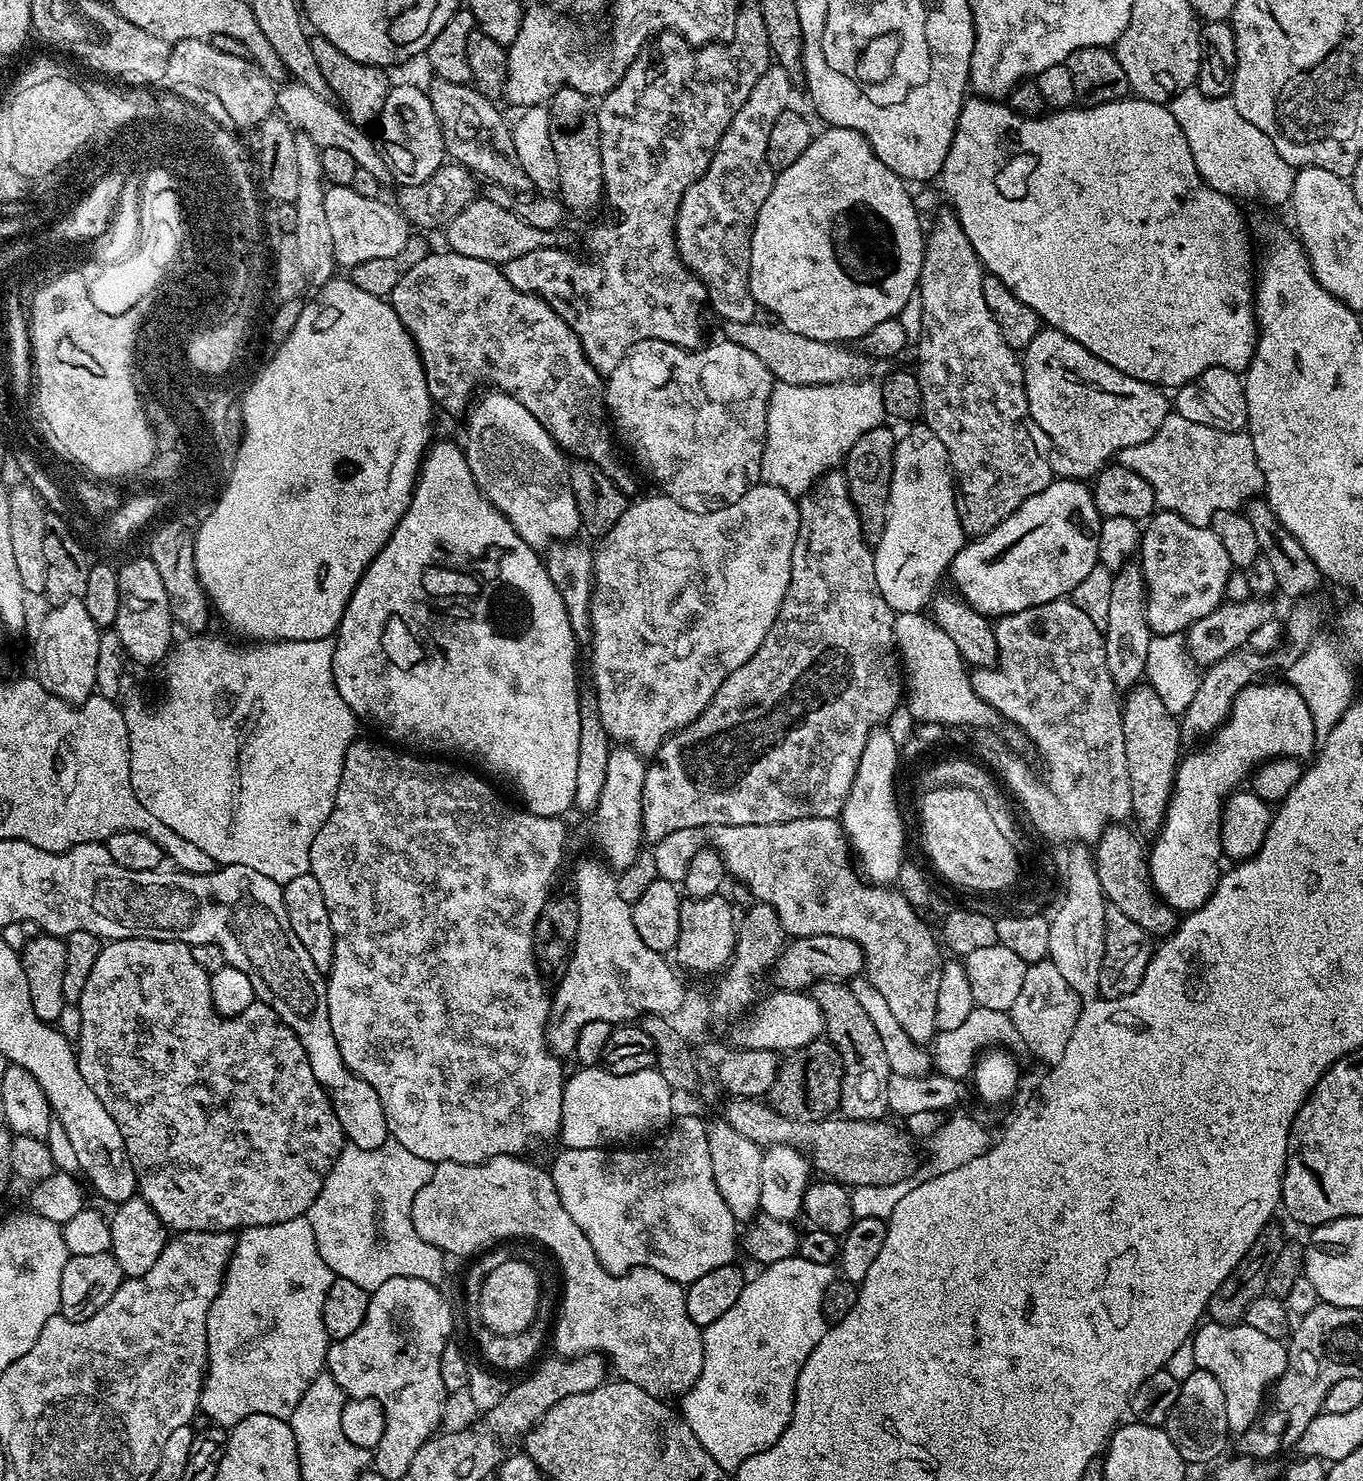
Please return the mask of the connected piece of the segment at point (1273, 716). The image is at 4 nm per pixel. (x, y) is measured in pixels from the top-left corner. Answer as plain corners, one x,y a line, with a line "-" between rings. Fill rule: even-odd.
1257,682
1241,689
1234,698
1232,712
1228,719
1207,741
1205,748
1183,757
1176,766
1176,781
1172,787
1172,797
1168,803
1168,812
1164,815
1164,825
1155,837
1156,845
1150,848
1150,867
1152,869
1152,886
1156,895
1165,904
1175,908
1177,913
1187,914
1194,906
1206,904
1210,890
1216,887
1216,855
1221,855
1220,820
1224,817
1225,803
1233,790
1253,775
1255,769
1267,760
1275,760
1282,756
1293,758
1311,757
1318,744
1314,718
1310,714
1310,706
1302,698
1302,694
1288,682
1282,684
1264,684

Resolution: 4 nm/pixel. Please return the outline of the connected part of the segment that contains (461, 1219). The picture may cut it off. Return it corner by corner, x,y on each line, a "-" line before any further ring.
489,1156
483,1163
476,1164
463,1164
462,1162
454,1162
453,1160
439,1161
432,1169
430,1182
426,1182
426,1186
422,1186
422,1190
418,1190
418,1194
414,1198
412,1221
414,1222
414,1230
418,1230
418,1234
421,1238
426,1242
430,1242
434,1247
440,1249
441,1252
447,1254
449,1257
468,1256
467,1258
472,1258
481,1250
487,1250
501,1242
516,1242
519,1240
535,1242
539,1247
551,1253
560,1269
560,1275
562,1277
562,1299
559,1301
558,1315
554,1320
556,1348
560,1351
557,1353
559,1353
561,1357
571,1358
585,1354
599,1354
606,1358
611,1371
613,1373
616,1372
615,1375
619,1377
619,1379
628,1380
632,1384
642,1386
642,1390
646,1390
651,1396
659,1396
661,1398
669,1398
668,1396
676,1396
676,1398
683,1397
684,1393
690,1391
694,1386
698,1374
702,1372
704,1334
702,1329
694,1322
694,1318
690,1318
690,1314
686,1312
685,1285
666,1278
666,1274
662,1274
653,1268
632,1268
629,1272
617,1273
605,1270
594,1254
594,1246
590,1246
586,1234
582,1234
578,1222
574,1222
574,1218
570,1218
570,1214
566,1214
566,1206
562,1206
562,1202
558,1198
558,1190
554,1186
551,1175
549,1175
545,1169
543,1172
538,1165
527,1164
524,1158
520,1156

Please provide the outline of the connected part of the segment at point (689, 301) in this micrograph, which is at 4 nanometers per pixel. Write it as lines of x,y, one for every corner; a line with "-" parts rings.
741,3
736,14
736,31
738,39
732,48
702,56
702,60
686,60
690,72
684,70
686,66
678,66
674,72
664,72
649,79
637,100
632,97
636,92
635,86
628,83
623,85
628,96
609,94
603,97
605,108
604,112
602,110
600,134
604,196
621,225
612,224
609,228
593,230
588,244
596,257
583,260
572,250
542,248
502,265
504,277
514,287
542,297
567,322
578,342
582,342
582,350
590,366
601,374
612,372
614,366
622,362
625,352
643,340
661,340
689,350
701,347
700,315
704,308
706,312
708,292
678,254
676,215
685,190
708,169
734,114
738,114
750,90
754,90
754,82
766,74
773,59
759,3

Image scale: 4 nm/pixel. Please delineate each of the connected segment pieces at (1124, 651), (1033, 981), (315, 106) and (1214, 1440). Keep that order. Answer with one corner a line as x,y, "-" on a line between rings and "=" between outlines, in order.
1131,565
1120,568
1119,572
1114,574
1111,597
1109,601
1108,628
1104,635
1106,664
1118,690
1127,690
1138,684
1145,675
1149,665
1149,646
1153,643
1154,633
1148,624
1146,618
1145,606
1147,604
1147,588
1144,585
1144,575
1141,569
1134,568
=
1045,958
1038,963
1029,965
1021,993
1018,994
1017,1001
1011,1007
1009,1016
1020,1034
1021,1045
1024,1048
1027,1047
1038,1059
1046,1062
1045,1065
1051,1066
1057,1064
1064,1057
1065,1046
1068,1045
1070,1034
1080,1016
1081,1007
1080,996
1068,986
1062,975
1058,974
1058,968
1054,966
1052,961
=
292,82
290,84
290,86
283,85
277,91
276,105
281,116
295,131
302,133
305,139
311,141
317,149
344,150
346,154
350,154
357,168
369,171
378,180
382,188
395,185
393,172
386,165
386,160
380,153
379,145
373,140
373,137
371,140
363,127
349,120
343,109
340,109
333,101
314,94
312,90
300,83
=
1196,1368
1180,1380
1180,1393
1168,1415
1166,1429
1189,1465
1204,1464
1212,1459
1215,1461
1225,1455
1224,1447
1230,1437
1226,1422
1226,1398
1222,1398
1222,1386
1212,1372

